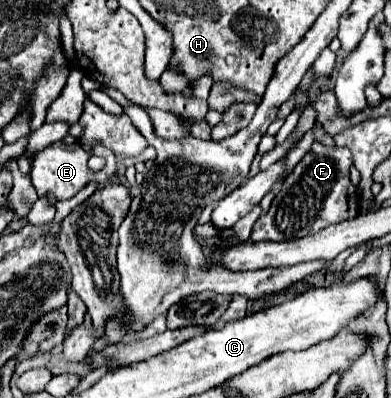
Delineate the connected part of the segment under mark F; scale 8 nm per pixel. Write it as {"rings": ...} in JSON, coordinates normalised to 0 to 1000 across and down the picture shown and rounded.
{"rings":[[[803,359],[803,369],[793,369],[793,379],[783,384],[783,394],[752,420],[752,430],[726,450],[721,460],[721,480],[701,495],[691,530],[665,540],[665,550],[655,555],[639,601],[645,606],[742,606],[742,601],[767,601],[783,590],[798,590],[849,560],[870,560],[885,550],[905,550],[921,535],[916,520],[916,495],[910,485],[895,485],[895,425],[900,415],[900,384],[890,384],[885,369],[834,369],[824,359]]]}

